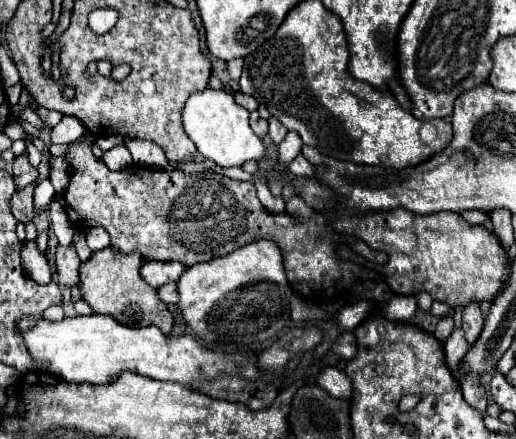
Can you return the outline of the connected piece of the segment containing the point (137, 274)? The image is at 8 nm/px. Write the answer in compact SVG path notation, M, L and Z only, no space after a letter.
M111 245L93 253L85 263L81 263L79 269L79 287L83 289L83 299L93 307L95 313L109 315L121 325L139 325L141 317L137 317L137 313L143 313L143 325L157 325L163 333L169 333L173 327L173 315L169 307L157 297L157 289L143 281L143 263L145 259L141 253L121 253Z

